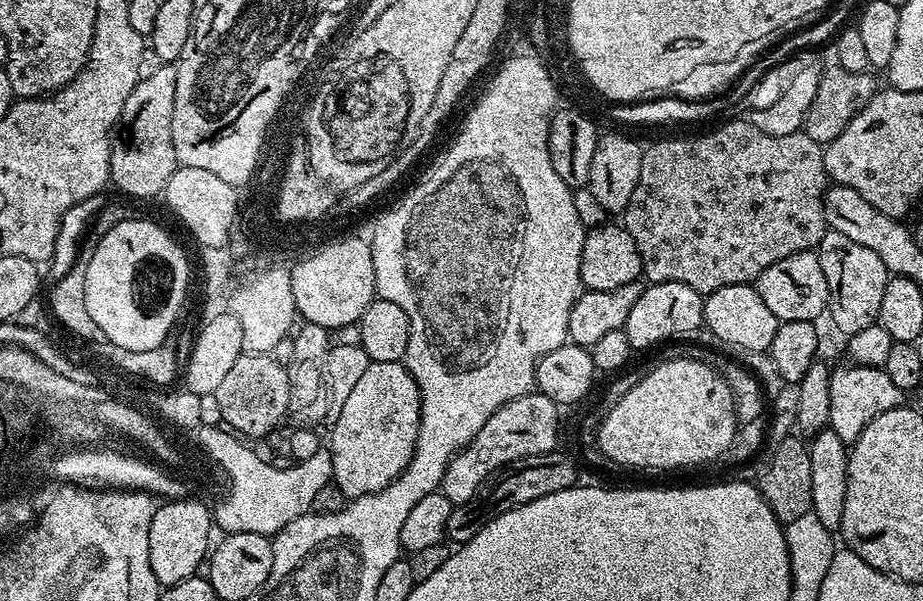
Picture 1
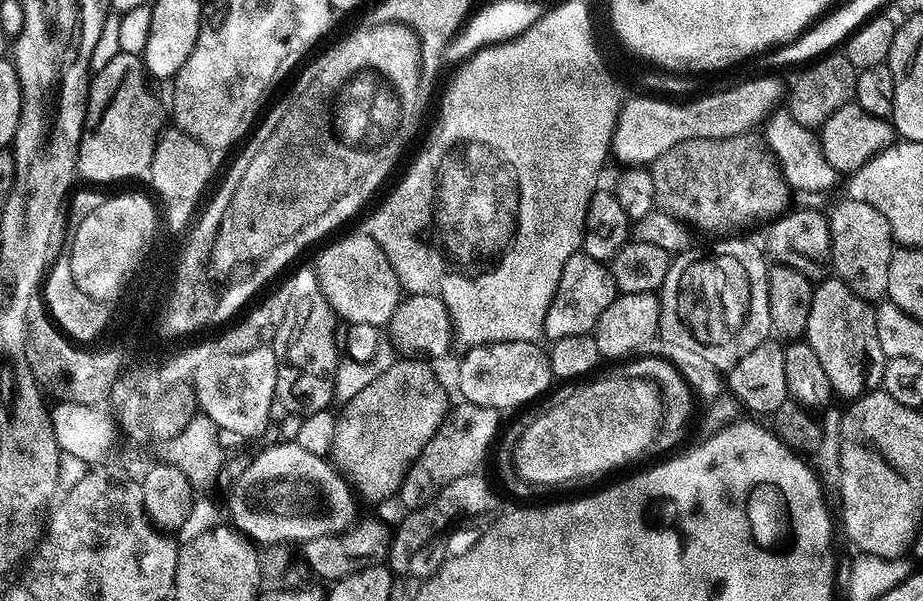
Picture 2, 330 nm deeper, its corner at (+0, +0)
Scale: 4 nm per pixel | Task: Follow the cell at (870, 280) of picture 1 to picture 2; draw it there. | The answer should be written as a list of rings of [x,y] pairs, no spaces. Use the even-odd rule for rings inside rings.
[[[847,198],[841,199],[841,201],[841,204],[833,206],[832,212],[827,213],[828,229],[832,242],[831,267],[834,269],[835,275],[844,280],[863,300],[879,301],[888,290],[886,278],[890,275],[890,258],[894,251],[890,222],[866,202],[856,202]]]

